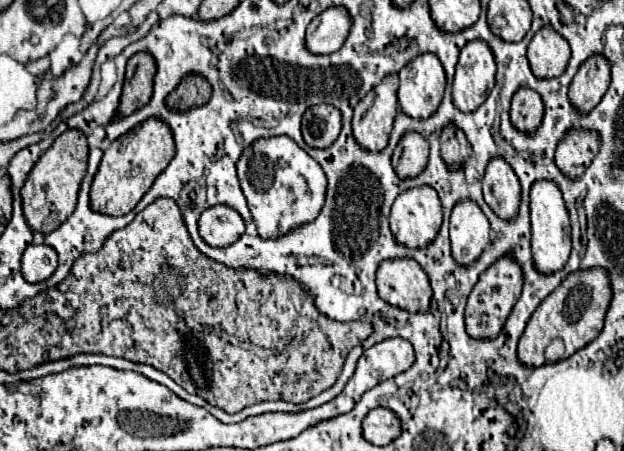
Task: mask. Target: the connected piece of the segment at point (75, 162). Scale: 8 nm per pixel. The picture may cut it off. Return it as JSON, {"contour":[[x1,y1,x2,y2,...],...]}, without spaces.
{"contour":[[67,129,39,157,21,191,25,219,33,231,43,231,43,233,53,231,55,227,59,227,59,223,63,223,71,215,77,203,81,179,87,173,87,155,89,155,87,137,79,129]]}

